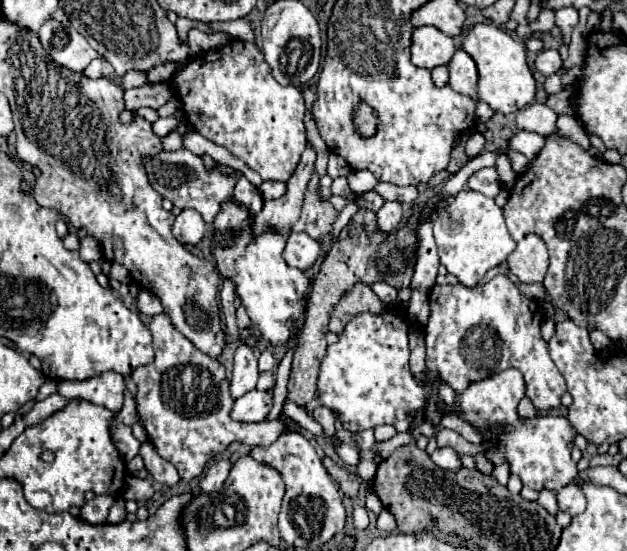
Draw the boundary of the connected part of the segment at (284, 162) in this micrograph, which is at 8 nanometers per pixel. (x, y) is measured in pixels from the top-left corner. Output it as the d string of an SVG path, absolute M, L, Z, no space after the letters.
M234 40L220 50L196 56L184 70L174 74L172 84L188 114L188 124L196 132L226 146L236 158L256 170L262 180L286 182L292 176L306 144L304 98L300 88L276 82L264 54L254 44Z

